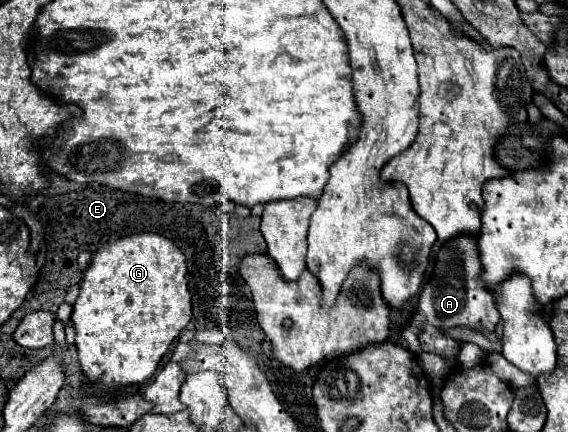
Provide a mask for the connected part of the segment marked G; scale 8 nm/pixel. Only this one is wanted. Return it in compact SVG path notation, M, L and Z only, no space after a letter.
M137 233L123 239L107 241L93 255L89 267L83 271L81 293L73 305L71 323L75 327L75 345L79 351L79 365L93 383L97 393L117 391L121 385L145 383L153 377L161 357L169 351L173 339L191 321L191 293L187 289L187 265L179 247L159 233Z

